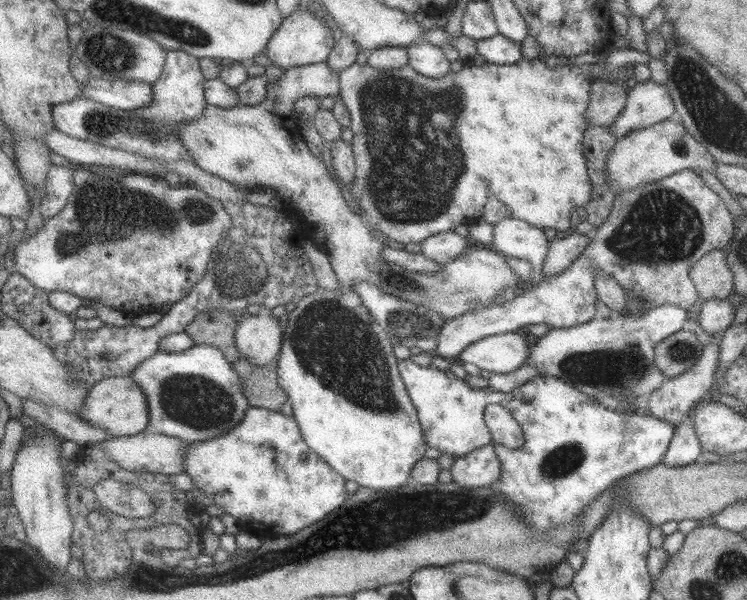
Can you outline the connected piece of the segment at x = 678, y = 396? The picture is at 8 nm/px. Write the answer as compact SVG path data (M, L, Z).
M712 333L709 345L702 347L701 354L695 361L695 364L678 376L667 378L661 382L661 386L651 392L651 395L646 399L649 414L664 420L669 424L679 424L685 415L689 415L696 402L701 400L709 391L711 386L714 386L715 375L714 372L717 368L717 351L720 333Z

